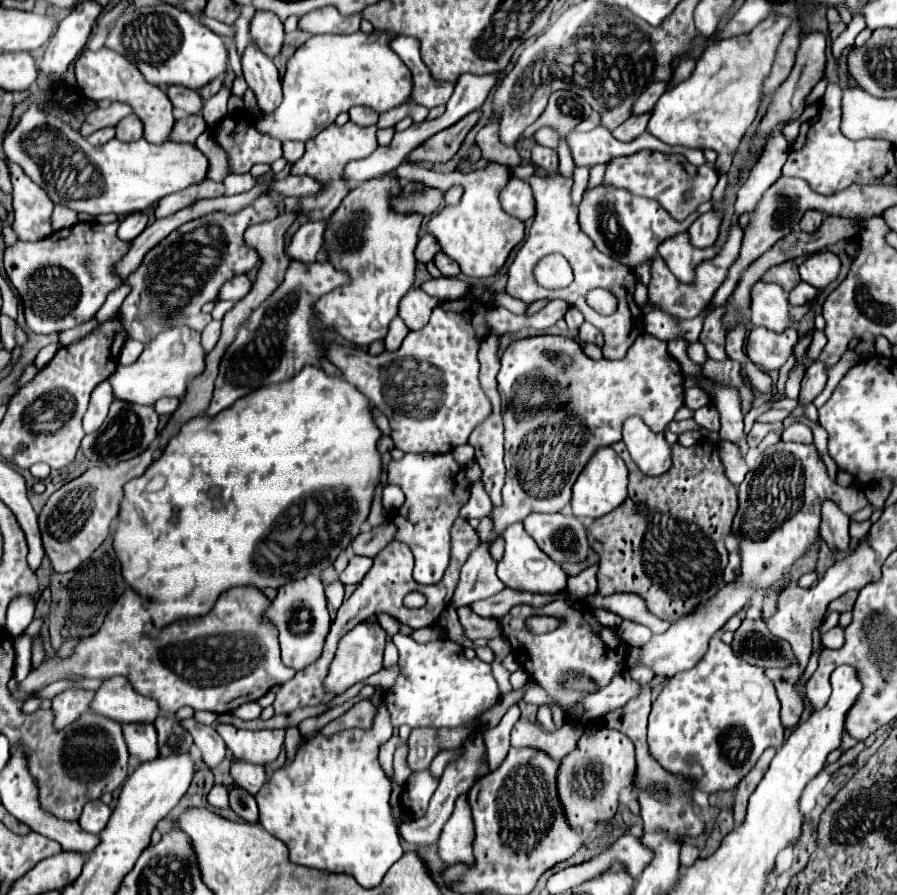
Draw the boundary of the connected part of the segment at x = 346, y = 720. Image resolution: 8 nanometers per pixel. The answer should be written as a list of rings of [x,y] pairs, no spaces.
[[[361,701],[357,703],[351,711],[347,711],[345,715],[341,715],[339,719],[327,723],[321,733],[323,735],[335,735],[337,731],[345,731],[351,727],[371,727],[373,723],[373,705],[369,701]]]

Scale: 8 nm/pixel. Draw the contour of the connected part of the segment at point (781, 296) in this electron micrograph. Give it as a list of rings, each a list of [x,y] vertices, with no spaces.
[[[757,281],[751,287],[751,325],[767,327],[771,331],[785,331],[789,323],[787,293],[775,283]]]

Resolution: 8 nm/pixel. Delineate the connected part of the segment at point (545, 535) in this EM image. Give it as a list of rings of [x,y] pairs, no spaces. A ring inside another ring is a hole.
[[[531,513],[523,519],[523,527],[555,563],[577,563],[591,551],[585,527],[573,515]]]

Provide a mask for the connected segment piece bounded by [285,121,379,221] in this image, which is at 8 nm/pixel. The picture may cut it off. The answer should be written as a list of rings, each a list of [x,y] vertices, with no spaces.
[[[347,121],[345,125],[329,125],[317,139],[309,139],[305,143],[305,155],[291,167],[293,175],[309,175],[315,181],[324,185],[322,191],[311,197],[293,199],[285,197],[285,213],[303,213],[309,221],[323,221],[329,219],[329,215],[339,207],[339,203],[351,191],[351,187],[343,176],[345,165],[353,159],[365,159],[369,157],[379,145],[375,139],[377,127],[359,127],[353,121]]]

